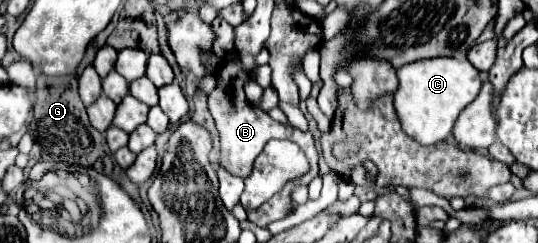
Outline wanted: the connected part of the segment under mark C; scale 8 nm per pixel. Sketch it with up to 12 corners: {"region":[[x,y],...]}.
{"region":[[468,59],[398,69],[394,109],[422,145],[450,137],[482,89]]}

